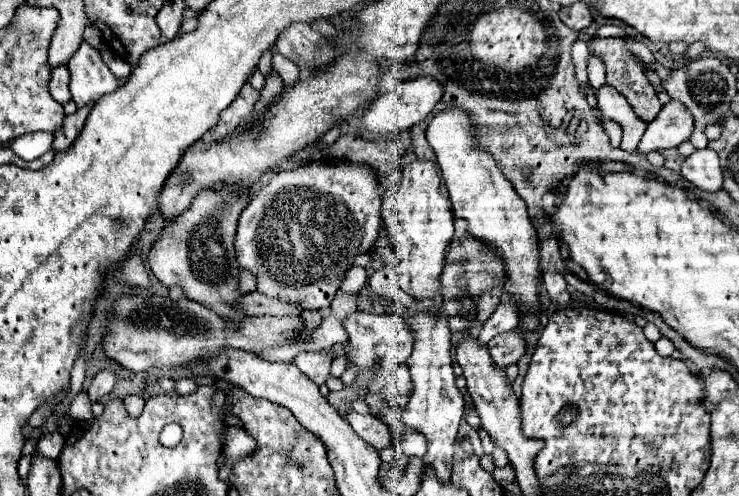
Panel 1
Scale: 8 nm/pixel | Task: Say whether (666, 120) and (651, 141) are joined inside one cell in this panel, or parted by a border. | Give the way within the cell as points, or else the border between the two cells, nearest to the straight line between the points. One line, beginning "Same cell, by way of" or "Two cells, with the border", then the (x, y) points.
Same cell, by way of (656, 130)

